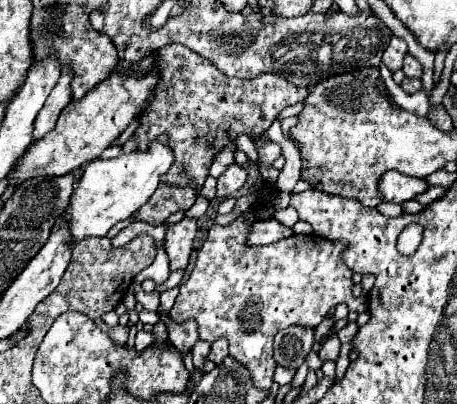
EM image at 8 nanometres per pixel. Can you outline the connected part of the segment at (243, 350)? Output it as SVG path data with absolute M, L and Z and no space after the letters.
M240 214L232 224L228 226L212 226L208 230L208 236L206 236L206 242L204 246L198 250L198 258L196 258L196 266L188 278L188 282L180 284L180 294L170 310L170 316L176 320L176 322L184 322L188 318L194 318L198 322L198 332L200 332L200 338L202 340L208 340L208 342L214 342L216 338L226 338L230 342L230 356L234 356L238 362L242 362L244 366L250 368L252 372L252 380L254 380L254 386L256 388L270 388L272 386L272 374L274 374L274 368L276 368L276 362L272 358L272 342L274 342L274 336L278 330L282 328L288 328L292 324L300 324L300 326L318 326L322 322L322 318L330 312L330 308L334 308L336 304L340 302L346 302L348 308L352 312L366 312L368 310L368 298L366 296L352 296L352 270L340 260L340 252L342 252L342 242L330 242L330 240L324 240L320 238L320 244L316 244L316 236L292 236L292 238L284 238L280 242L274 242L274 244L268 244L268 246L248 246L246 244L246 238L248 238L248 232L252 228L254 222L248 222L246 220L246 214Z

